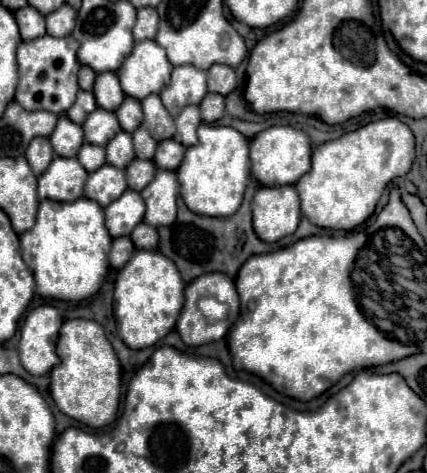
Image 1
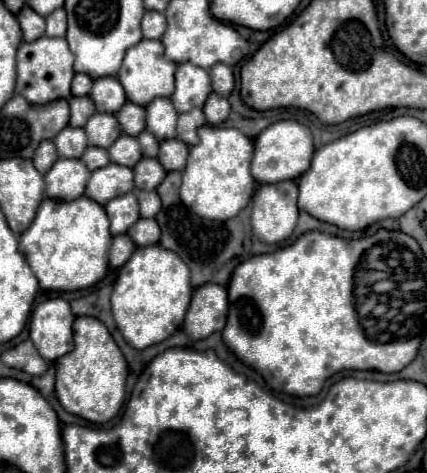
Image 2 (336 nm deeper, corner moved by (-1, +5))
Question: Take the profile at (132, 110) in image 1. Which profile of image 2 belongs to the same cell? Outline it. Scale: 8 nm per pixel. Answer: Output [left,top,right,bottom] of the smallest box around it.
[116,102,146,136]

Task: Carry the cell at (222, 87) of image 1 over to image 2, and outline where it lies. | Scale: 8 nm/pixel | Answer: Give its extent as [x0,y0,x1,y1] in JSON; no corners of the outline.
[210,64,234,96]

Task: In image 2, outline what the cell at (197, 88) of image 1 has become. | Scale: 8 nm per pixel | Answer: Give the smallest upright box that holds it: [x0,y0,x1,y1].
[170,62,212,112]

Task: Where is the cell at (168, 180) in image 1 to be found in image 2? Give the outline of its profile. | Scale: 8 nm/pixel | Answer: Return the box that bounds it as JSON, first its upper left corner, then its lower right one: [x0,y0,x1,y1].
[134,190,162,218]

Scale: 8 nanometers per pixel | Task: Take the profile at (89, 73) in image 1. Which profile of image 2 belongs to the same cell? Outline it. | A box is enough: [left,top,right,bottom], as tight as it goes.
[72,74,94,96]

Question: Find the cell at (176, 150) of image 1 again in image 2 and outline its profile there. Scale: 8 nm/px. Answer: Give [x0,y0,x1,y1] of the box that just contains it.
[158,138,188,172]

